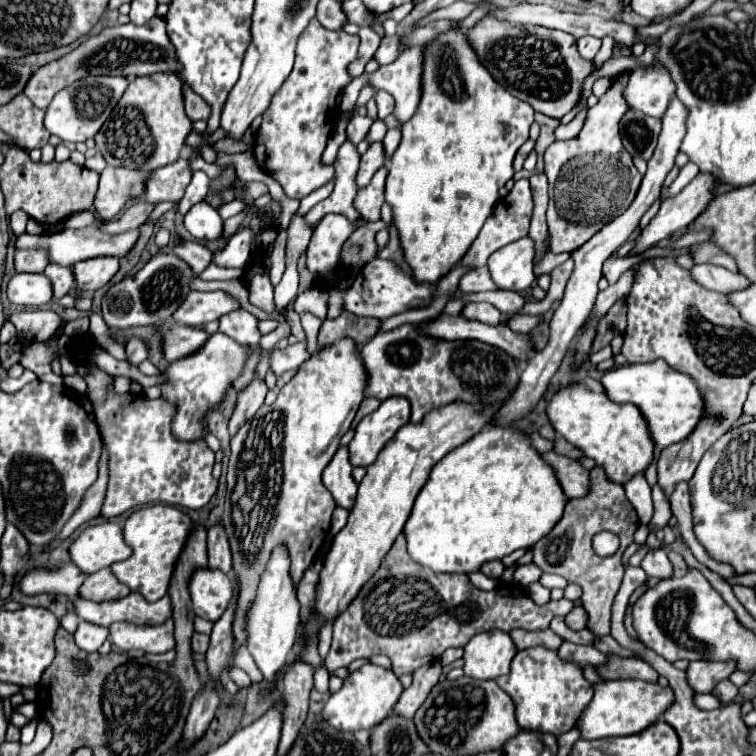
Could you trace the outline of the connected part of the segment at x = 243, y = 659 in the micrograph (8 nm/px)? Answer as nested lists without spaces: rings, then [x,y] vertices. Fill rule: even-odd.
[[[243,647],[243,651],[239,651],[239,655],[233,659],[233,665],[235,665],[235,667],[241,667],[241,669],[251,677],[253,683],[261,683],[261,681],[263,681],[261,671],[255,667],[255,661],[251,659],[251,655],[249,655],[249,651],[247,651],[245,647]]]

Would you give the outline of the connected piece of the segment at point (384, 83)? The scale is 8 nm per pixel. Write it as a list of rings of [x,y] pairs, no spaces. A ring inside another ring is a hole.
[[[419,45],[419,47],[411,47],[411,49],[407,49],[407,53],[401,53],[399,59],[395,59],[393,63],[389,63],[389,65],[385,65],[385,67],[379,67],[375,73],[363,73],[355,77],[353,83],[349,83],[349,85],[343,89],[341,97],[339,97],[339,107],[341,107],[341,111],[347,111],[349,107],[355,105],[357,95],[361,93],[361,89],[367,84],[372,85],[375,91],[376,88],[382,89],[395,97],[395,113],[393,113],[393,115],[395,115],[401,123],[405,123],[407,119],[411,119],[413,113],[415,113],[417,107],[419,107],[419,101],[421,101],[423,51],[425,51],[425,47],[421,47],[421,45]]]

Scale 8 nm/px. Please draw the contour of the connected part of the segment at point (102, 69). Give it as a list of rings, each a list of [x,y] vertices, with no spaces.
[[[155,17],[147,25],[115,25],[109,29],[103,29],[99,35],[89,37],[85,43],[81,43],[75,51],[65,55],[65,59],[57,59],[55,63],[49,63],[47,67],[41,67],[31,75],[25,95],[35,103],[39,109],[47,109],[53,95],[67,87],[69,83],[75,83],[87,75],[123,75],[123,77],[137,77],[137,75],[151,75],[157,71],[171,71],[179,75],[179,61],[175,55],[175,47],[167,35],[165,19]]]

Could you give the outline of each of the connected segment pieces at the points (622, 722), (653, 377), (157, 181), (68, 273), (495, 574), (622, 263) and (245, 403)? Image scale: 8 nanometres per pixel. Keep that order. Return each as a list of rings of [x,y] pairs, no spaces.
[[[615,679],[593,685],[595,695],[589,707],[583,711],[577,727],[583,739],[605,739],[605,737],[627,737],[645,731],[653,725],[675,701],[673,689],[661,687],[659,683],[647,683],[639,679]]]
[[[655,359],[649,363],[629,363],[609,369],[601,377],[601,385],[611,401],[631,403],[639,407],[655,447],[653,465],[657,465],[657,457],[665,447],[669,447],[671,443],[679,443],[679,439],[685,439],[691,433],[691,427],[699,423],[699,415],[703,413],[703,397],[699,395],[695,381],[671,369],[663,359]]]
[[[183,155],[175,163],[169,163],[151,175],[151,179],[147,181],[147,191],[141,199],[147,199],[151,203],[161,203],[161,201],[177,203],[185,195],[191,177],[193,171],[189,167],[189,161]]]
[[[49,263],[45,267],[45,275],[53,283],[53,297],[55,299],[61,299],[71,289],[75,289],[75,275],[73,275],[73,267],[71,265],[63,267],[63,265],[57,265],[57,263]]]
[[[487,561],[487,563],[483,563],[481,565],[481,573],[485,573],[487,577],[491,577],[491,579],[499,579],[501,577],[501,573],[503,573],[503,563],[501,561]]]
[[[611,256],[605,261],[602,268],[603,277],[605,277],[609,285],[615,284],[619,277],[633,265],[635,265],[642,256],[617,258]]]
[[[253,377],[253,381],[243,391],[239,391],[237,407],[229,421],[231,435],[235,435],[239,431],[239,427],[245,423],[245,419],[251,419],[251,415],[255,415],[255,411],[263,405],[265,395],[267,395],[267,385],[263,379],[257,379],[257,377]]]

